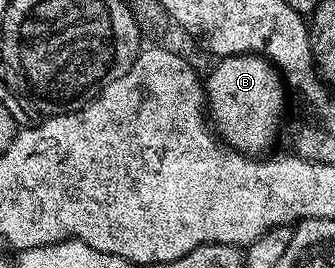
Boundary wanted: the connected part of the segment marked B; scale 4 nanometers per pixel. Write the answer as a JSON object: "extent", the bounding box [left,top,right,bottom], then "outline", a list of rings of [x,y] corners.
{"extent":[204,53,286,154],"outline":[[[257,53],[224,57],[217,64],[210,78],[207,76],[204,81],[208,117],[217,136],[240,153],[265,154],[278,133],[282,108],[286,105],[283,78],[265,57]]]}

